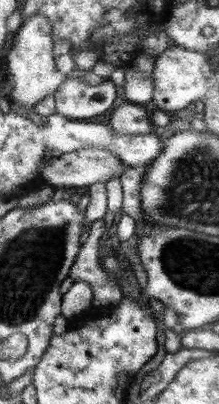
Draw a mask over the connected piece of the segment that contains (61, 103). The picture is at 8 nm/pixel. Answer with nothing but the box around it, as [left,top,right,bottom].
[53,51,119,121]

